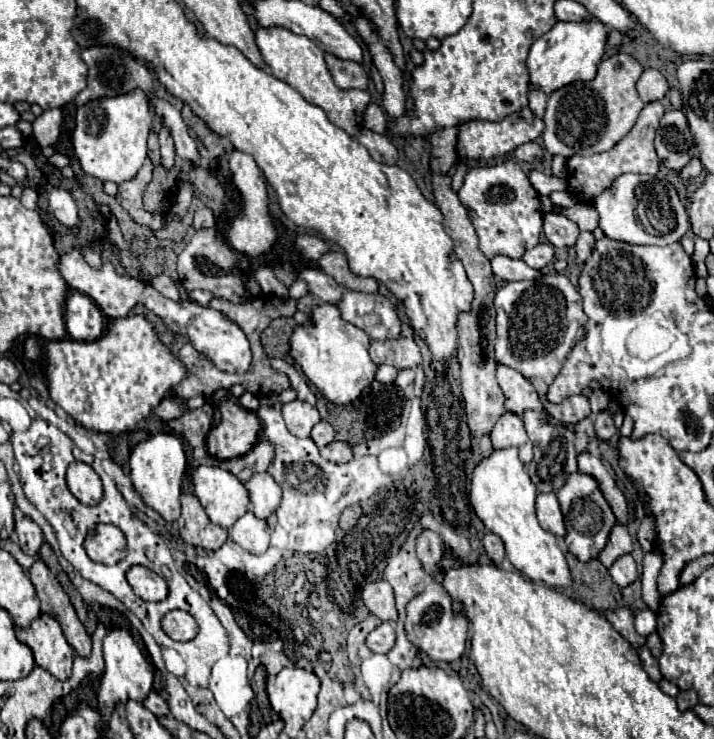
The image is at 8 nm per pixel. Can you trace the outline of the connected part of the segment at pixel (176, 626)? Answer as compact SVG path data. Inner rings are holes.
M182 610L168 612L162 620L162 628L170 638L180 642L188 642L198 634L196 620L188 612L182 612Z

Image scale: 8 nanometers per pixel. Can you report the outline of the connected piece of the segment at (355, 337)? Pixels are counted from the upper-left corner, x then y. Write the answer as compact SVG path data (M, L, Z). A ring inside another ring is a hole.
M335 304L317 305L311 313L312 324L296 326L290 339L290 354L302 366L304 374L334 404L350 404L374 380L376 364L370 358L370 338L358 326L342 320Z

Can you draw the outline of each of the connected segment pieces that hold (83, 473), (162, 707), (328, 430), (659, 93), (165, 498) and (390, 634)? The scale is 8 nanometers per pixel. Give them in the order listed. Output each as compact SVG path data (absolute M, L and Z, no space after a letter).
M84 462L70 464L70 468L66 472L66 480L68 480L70 492L82 504L94 506L94 504L98 504L98 500L102 500L102 480L94 472L92 466L88 466Z
M150 692L150 696L146 696L146 700L142 702L150 712L154 712L156 716L170 716L170 710L168 710L168 704L166 700L158 694L158 692Z
M320 420L320 422L312 428L310 438L316 442L318 448L324 448L326 444L330 444L330 442L334 440L334 428L332 428L332 424L326 422L326 420Z
M644 70L644 74L640 76L638 84L638 94L642 98L642 102L650 104L650 102L656 102L656 100L662 100L668 92L668 82L664 82L664 76L658 72L658 70Z
M156 434L140 442L130 454L130 480L142 500L154 508L164 520L176 522L180 516L182 479L186 471L186 454L182 442L174 434Z
M382 622L374 632L368 634L366 644L372 652L378 654L388 654L390 648L394 648L396 644L396 632L394 632L394 624L392 622Z

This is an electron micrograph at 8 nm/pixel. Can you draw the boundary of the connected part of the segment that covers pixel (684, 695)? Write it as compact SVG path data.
M680 690L676 696L676 702L680 710L690 710L698 704L698 694L694 690Z

